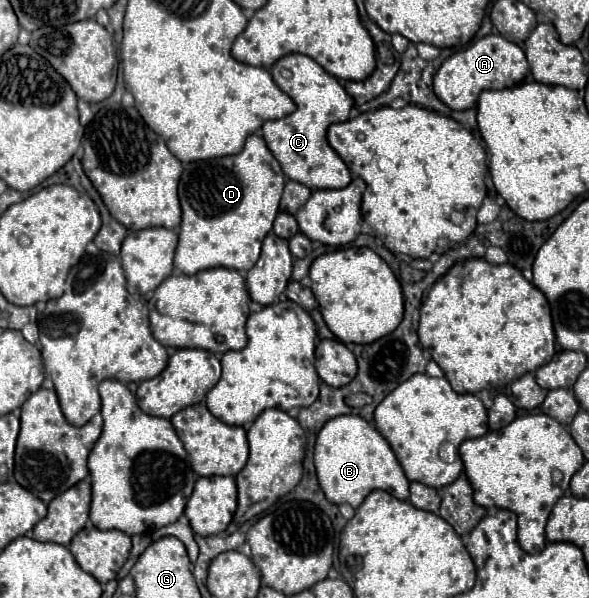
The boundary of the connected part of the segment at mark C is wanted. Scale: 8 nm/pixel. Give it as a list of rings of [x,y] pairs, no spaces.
[[[291,53],[281,57],[271,67],[273,81],[277,87],[287,93],[297,109],[277,121],[265,121],[261,131],[263,139],[273,153],[273,157],[279,161],[283,173],[297,183],[303,183],[311,189],[343,189],[351,183],[351,171],[343,163],[343,159],[331,149],[327,143],[327,127],[331,123],[347,121],[349,111],[353,107],[351,97],[347,97],[347,91],[339,85],[335,77],[331,77],[321,65],[317,65],[311,57]]]

